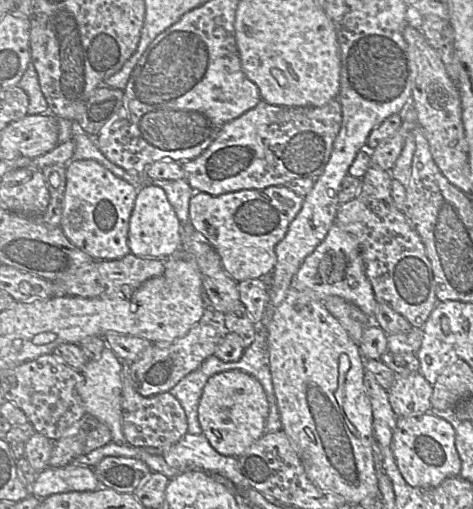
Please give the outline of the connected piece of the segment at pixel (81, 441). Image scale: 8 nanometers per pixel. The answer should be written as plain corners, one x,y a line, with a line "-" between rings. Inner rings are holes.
85,414
79,429
73,435
52,441
52,451
48,467
63,467
90,451
104,446
112,441
110,429
97,418

